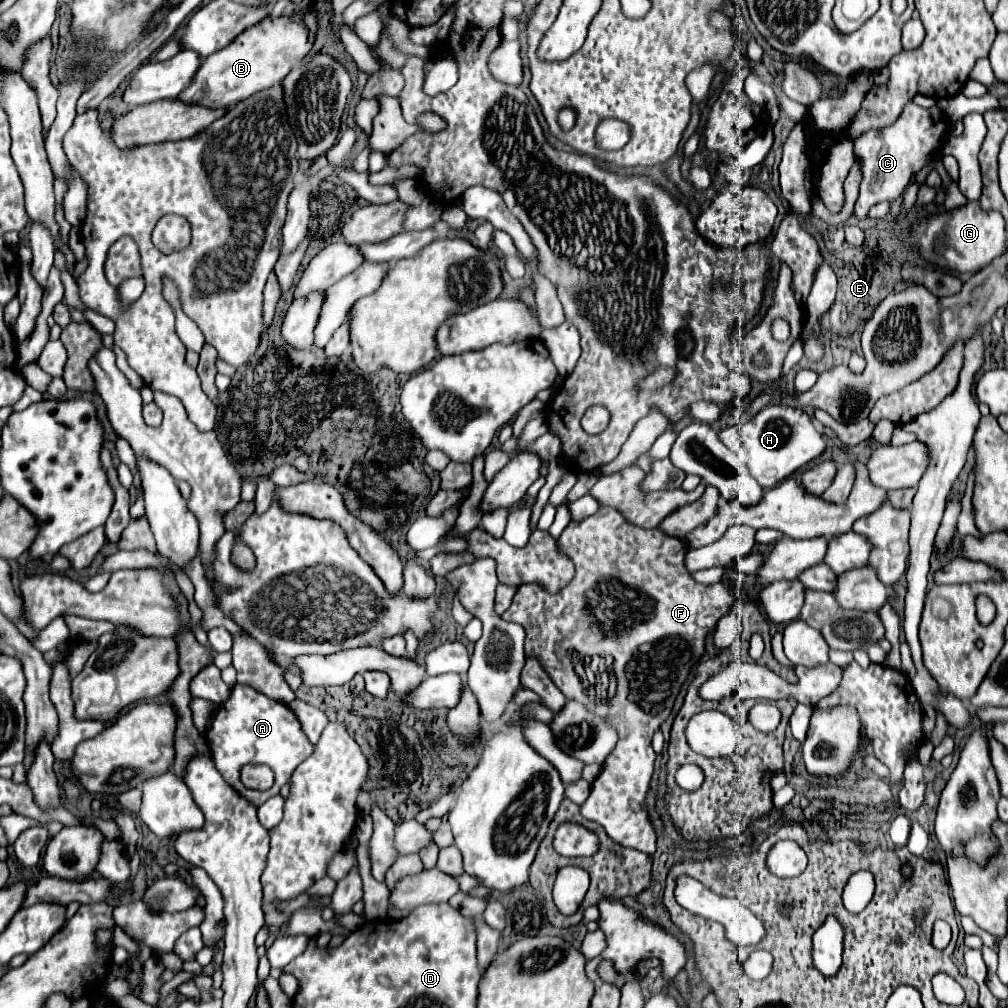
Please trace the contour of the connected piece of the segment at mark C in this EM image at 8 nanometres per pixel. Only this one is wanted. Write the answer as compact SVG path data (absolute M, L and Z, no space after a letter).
M907 103L899 119L883 129L867 131L855 139L855 155L863 173L859 197L855 203L855 217L865 219L867 211L881 201L899 199L915 175L931 163L931 157L943 147L949 131L949 123L935 121L929 109L923 109L915 103Z

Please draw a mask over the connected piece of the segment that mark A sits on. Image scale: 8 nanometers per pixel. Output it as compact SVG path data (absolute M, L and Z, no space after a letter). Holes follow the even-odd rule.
M239 683L233 687L231 699L227 699L217 709L217 715L213 719L211 729L207 731L205 739L211 749L213 763L215 763L217 771L223 775L225 783L233 791L243 795L243 799L247 799L255 807L263 805L269 797L277 795L279 789L289 781L289 777L297 769L297 765L315 751L315 745L307 739L299 719L287 705L283 705L281 701L269 699L269 697L261 695L259 691L255 691L251 687L243 687ZM247 763L269 765L275 773L273 787L267 791L255 791L255 789L243 787L243 783L239 781L239 769Z

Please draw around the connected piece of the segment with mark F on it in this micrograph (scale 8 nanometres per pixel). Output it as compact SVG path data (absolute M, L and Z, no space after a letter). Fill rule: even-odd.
M599 507L599 511L583 519L583 523L571 521L559 537L559 549L575 563L575 577L569 585L555 595L549 595L537 585L519 585L511 607L503 613L503 619L523 625L527 633L525 655L535 655L541 661L567 699L577 699L597 715L607 715L617 725L619 743L605 759L599 777L593 781L591 793L581 805L581 815L599 823L621 847L653 855L657 851L657 831L645 809L645 797L655 767L651 739L669 717L691 667L705 653L707 635L715 629L717 619L731 611L731 603L737 603L739 591L735 591L735 585L739 585L741 573L731 569L731 577L727 581L713 585L697 583L685 567L689 549L681 539L671 537L661 529L635 527L613 507ZM583 679L615 679L617 687L609 697L609 689L597 689L597 685Z

